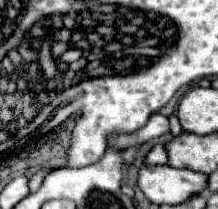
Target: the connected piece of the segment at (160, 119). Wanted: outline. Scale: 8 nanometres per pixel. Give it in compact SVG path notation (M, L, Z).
M154 113L154 115L150 117L150 121L146 123L146 127L134 133L134 145L146 143L146 141L150 141L150 139L154 139L154 137L160 137L160 135L168 133L168 131L170 131L168 117L162 115L162 113Z

